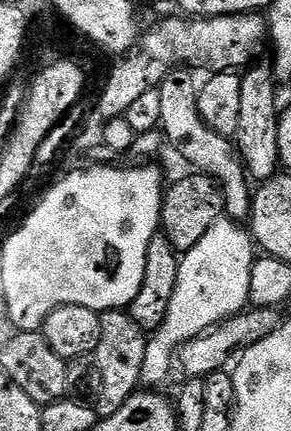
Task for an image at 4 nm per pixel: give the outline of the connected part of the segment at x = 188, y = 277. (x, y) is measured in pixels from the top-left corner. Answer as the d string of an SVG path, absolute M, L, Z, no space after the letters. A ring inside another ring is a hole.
M222 217L210 225L210 230L194 249L183 252L178 269L178 281L174 285L174 297L170 297L170 309L162 325L151 332L145 345L145 361L142 362L142 383L148 389L160 389L168 379L180 346L204 335L211 327L241 314L250 303L250 273L254 262L254 240L239 222ZM204 291L212 295L213 307L200 304Z

